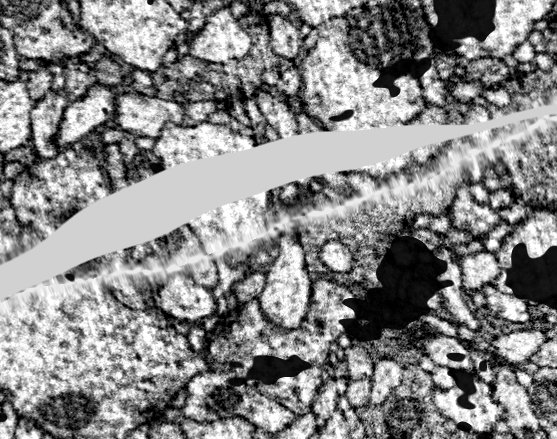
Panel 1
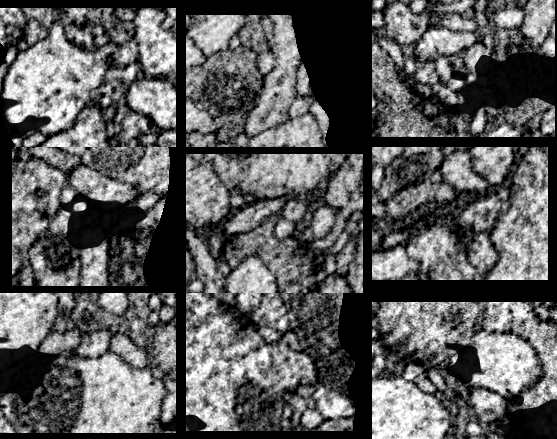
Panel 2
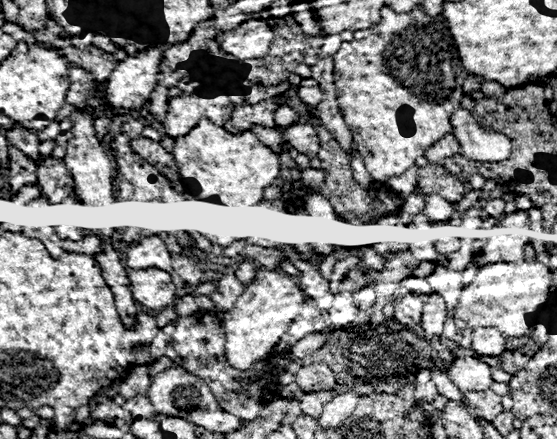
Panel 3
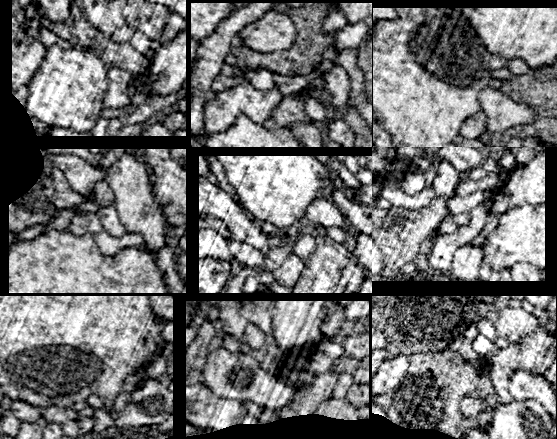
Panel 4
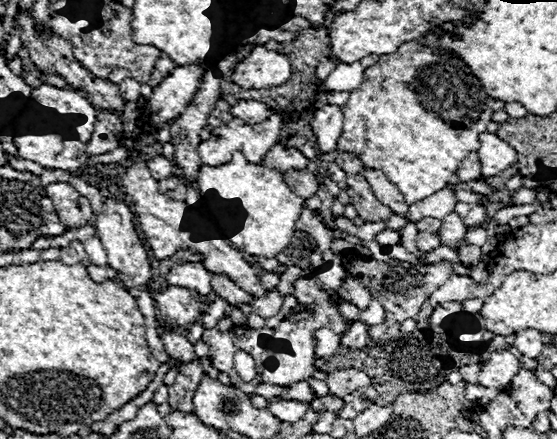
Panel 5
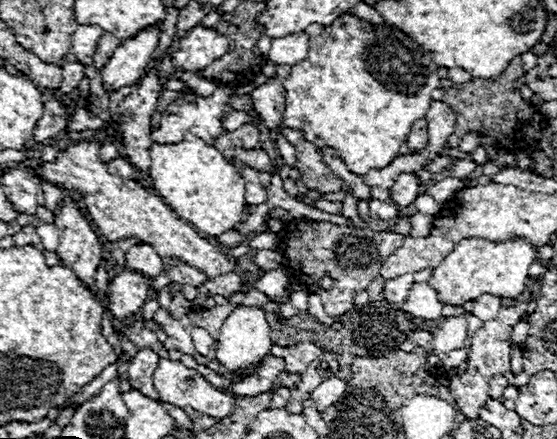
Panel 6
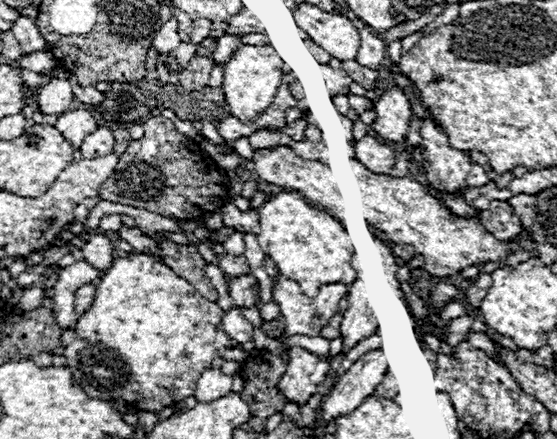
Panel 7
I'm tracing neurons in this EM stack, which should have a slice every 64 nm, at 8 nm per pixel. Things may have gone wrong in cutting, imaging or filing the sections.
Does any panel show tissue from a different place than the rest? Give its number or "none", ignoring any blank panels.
none

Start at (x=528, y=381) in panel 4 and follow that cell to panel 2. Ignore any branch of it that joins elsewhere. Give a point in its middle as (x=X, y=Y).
(x=536, y=26)

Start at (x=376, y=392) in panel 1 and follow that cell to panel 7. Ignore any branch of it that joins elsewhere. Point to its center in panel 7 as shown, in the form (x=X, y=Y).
(x=166, y=39)

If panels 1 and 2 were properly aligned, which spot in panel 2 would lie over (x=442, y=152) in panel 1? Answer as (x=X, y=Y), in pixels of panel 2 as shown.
(x=134, y=338)

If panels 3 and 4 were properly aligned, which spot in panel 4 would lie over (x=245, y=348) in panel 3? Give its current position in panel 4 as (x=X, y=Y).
(x=294, y=318)

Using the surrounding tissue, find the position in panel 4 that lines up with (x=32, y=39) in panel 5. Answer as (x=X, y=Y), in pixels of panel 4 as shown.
(x=41, y=0)

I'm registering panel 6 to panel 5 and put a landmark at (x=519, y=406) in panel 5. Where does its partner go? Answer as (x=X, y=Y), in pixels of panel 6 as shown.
(x=478, y=369)

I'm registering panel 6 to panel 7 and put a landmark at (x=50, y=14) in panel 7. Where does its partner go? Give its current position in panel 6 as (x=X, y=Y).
(x=452, y=419)

